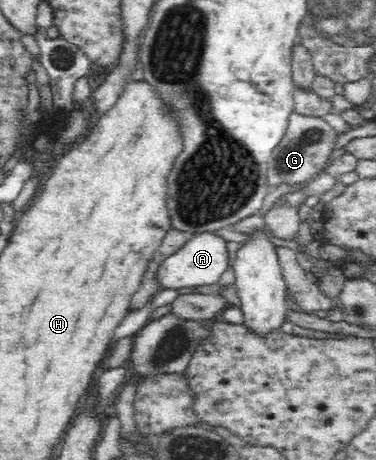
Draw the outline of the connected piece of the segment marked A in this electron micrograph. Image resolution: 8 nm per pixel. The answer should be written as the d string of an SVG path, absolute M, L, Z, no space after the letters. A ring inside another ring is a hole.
M202 232L193 234L186 243L173 253L158 269L160 290L180 289L180 287L200 287L220 281L220 277L230 269L228 241L216 233Z

